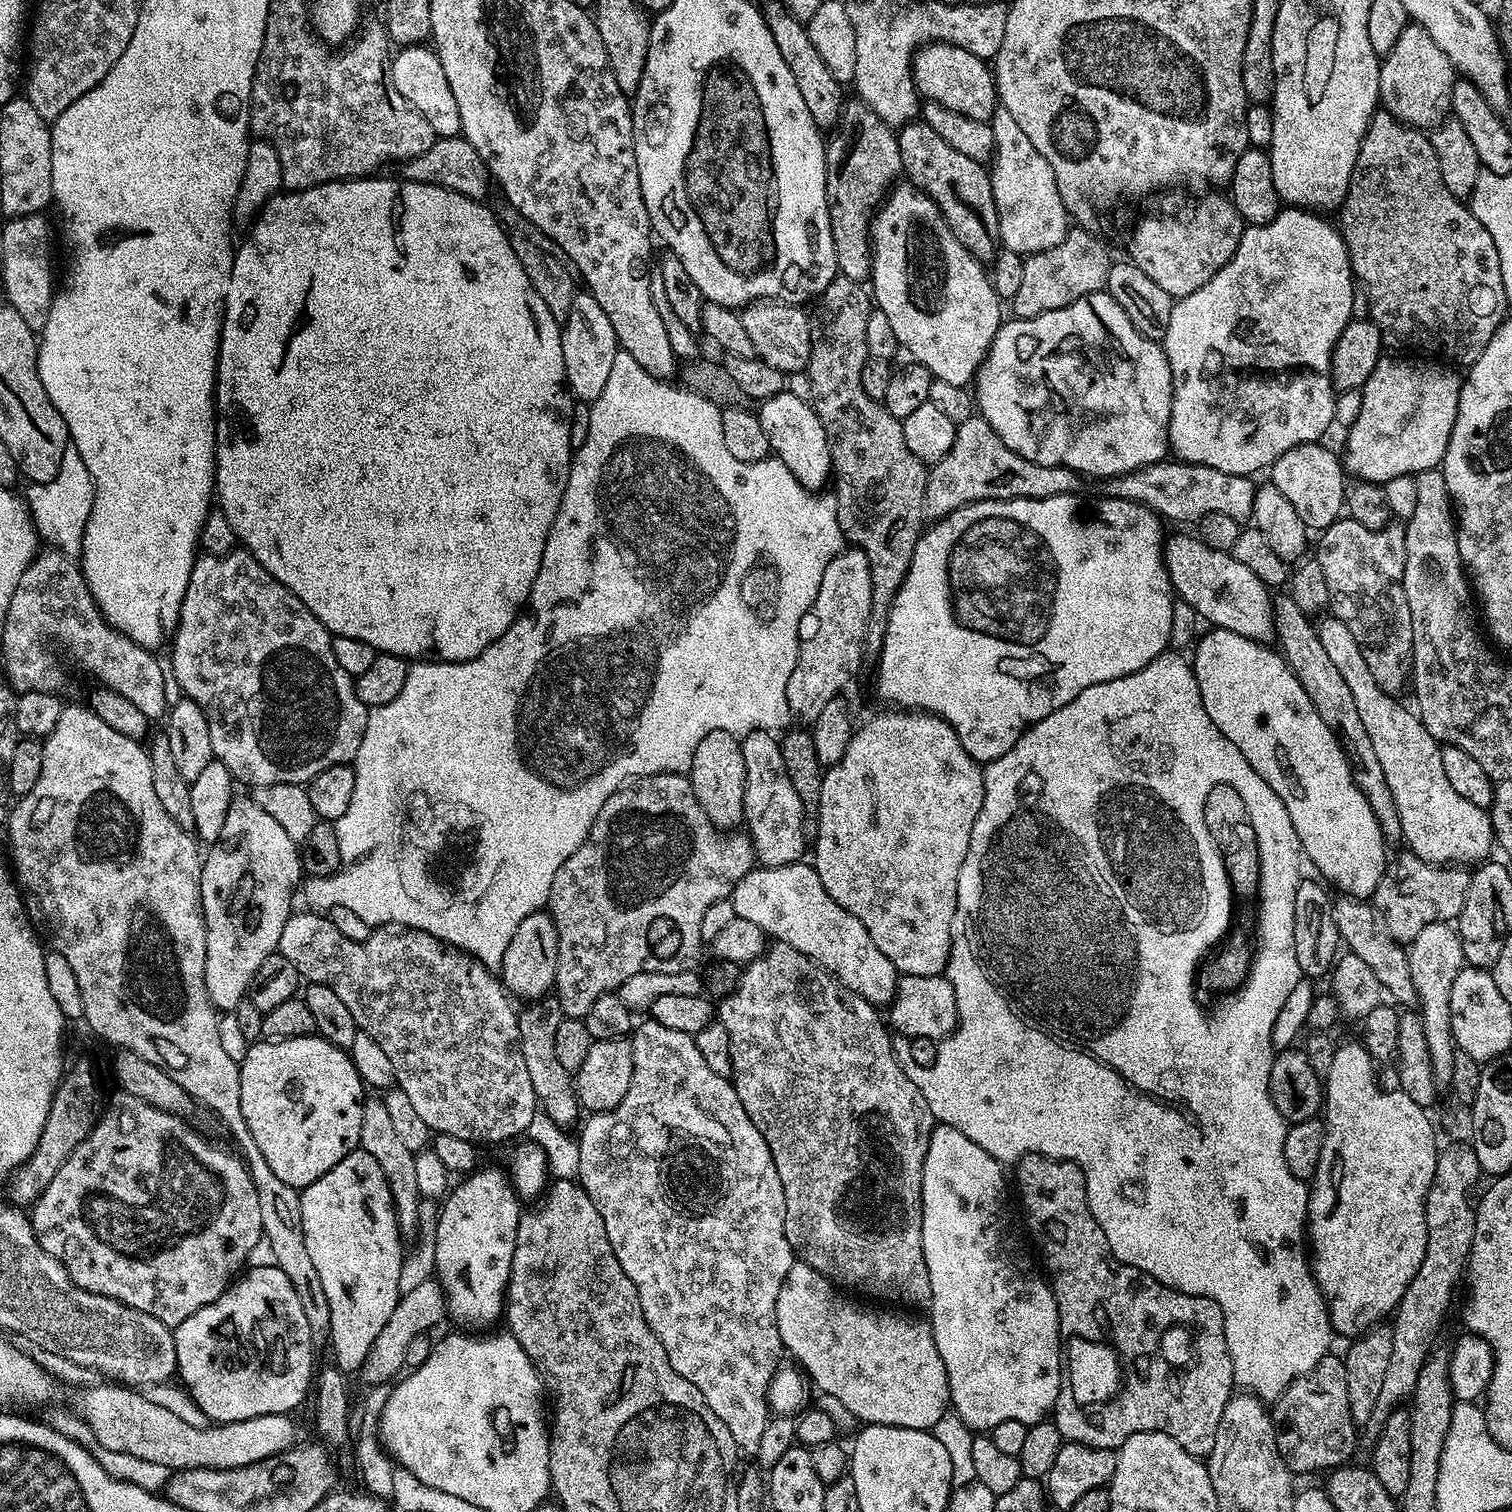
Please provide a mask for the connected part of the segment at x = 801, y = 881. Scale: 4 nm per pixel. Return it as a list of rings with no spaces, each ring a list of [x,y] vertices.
[[[797,862],[777,868],[757,866],[748,872],[736,884],[736,889],[732,891],[730,897],[737,917],[754,922],[761,927],[766,937],[781,944],[788,944],[803,956],[810,957],[829,976],[854,994],[866,998],[871,1004],[891,1005],[898,979],[896,967],[890,962],[890,958],[886,958],[886,954],[882,954],[882,950],[878,950],[878,946],[874,946],[874,938],[870,938],[866,926],[862,926],[862,922],[854,918],[854,914],[842,910],[842,906],[838,906],[838,902],[834,902],[834,898],[826,894],[815,867],[811,863],[804,863]]]

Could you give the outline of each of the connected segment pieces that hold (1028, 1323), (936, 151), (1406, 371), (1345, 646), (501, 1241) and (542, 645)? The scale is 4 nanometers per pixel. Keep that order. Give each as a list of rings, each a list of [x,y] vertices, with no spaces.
[[[947,1122],[935,1125],[930,1134],[926,1162],[922,1170],[922,1250],[926,1258],[926,1270],[930,1274],[930,1290],[932,1302],[930,1305],[930,1323],[934,1342],[938,1346],[938,1354],[942,1354],[942,1362],[946,1366],[948,1379],[948,1399],[955,1415],[962,1418],[973,1430],[990,1430],[998,1426],[998,1422],[1022,1422],[1026,1425],[1039,1424],[1044,1416],[1056,1404],[1056,1399],[1062,1392],[1062,1333],[1056,1296],[1052,1285],[1042,1275],[1041,1269],[1032,1265],[1032,1256],[1024,1249],[1016,1228],[1012,1225],[1012,1216],[1008,1213],[1008,1192],[1004,1189],[1004,1172],[1001,1161],[995,1160],[978,1142],[970,1142],[962,1130]]]
[[[923,122],[903,125],[896,141],[902,154],[903,175],[936,203],[952,233],[975,260],[995,261],[1000,234],[999,218],[991,178],[985,165],[954,150],[954,146],[950,146],[937,131]]]
[[[1388,354],[1380,359],[1378,366],[1374,366],[1374,374],[1370,374],[1370,378],[1364,383],[1359,393],[1360,409],[1357,410],[1356,421],[1348,432],[1348,449],[1342,452],[1345,469],[1351,475],[1353,472],[1355,479],[1360,482],[1382,486],[1390,478],[1440,468],[1444,463],[1450,434],[1454,430],[1462,383],[1461,373],[1440,362],[1429,362],[1424,358],[1399,360],[1396,356],[1399,355]]]
[[[1328,614],[1324,618],[1324,621],[1316,624],[1316,633],[1327,656],[1346,681],[1346,686],[1350,686],[1350,695],[1358,706],[1358,715],[1366,726],[1366,734],[1370,734],[1370,742],[1374,742],[1378,762],[1382,762],[1382,774],[1386,774],[1386,786],[1394,796],[1394,806],[1400,819],[1400,834],[1403,843],[1408,843],[1407,851],[1422,858],[1427,864],[1437,866],[1469,866],[1468,864],[1475,865],[1483,861],[1487,857],[1484,855],[1494,848],[1491,815],[1485,809],[1474,806],[1474,802],[1466,802],[1466,798],[1454,791],[1454,786],[1450,786],[1450,781],[1446,778],[1446,770],[1442,770],[1441,745],[1428,733],[1419,715],[1415,711],[1407,712],[1397,697],[1386,695],[1378,682],[1374,682],[1370,666],[1366,666],[1366,658],[1362,658],[1362,650],[1358,642],[1354,642],[1354,634],[1350,634],[1348,627],[1337,616]]]
[[[482,1168],[465,1175],[461,1179],[464,1181],[447,1193],[436,1221],[435,1275],[444,1290],[447,1315],[453,1316],[460,1324],[492,1324],[496,1319],[501,1319],[504,1297],[508,1291],[508,1275],[514,1258],[518,1222],[522,1215],[521,1201],[509,1177],[505,1173],[503,1176],[496,1168]]]
[[[622,350],[617,351],[614,367],[610,369],[610,379],[606,381],[602,394],[598,394],[598,398],[591,401],[590,407],[587,409],[589,430],[587,431],[586,442],[582,443],[580,448],[575,449],[572,457],[570,478],[566,478],[566,490],[562,494],[560,508],[553,515],[550,534],[546,538],[546,546],[542,550],[542,566],[538,570],[538,578],[534,578],[534,586],[528,596],[527,607],[516,617],[510,630],[506,630],[506,634],[502,634],[502,638],[498,638],[490,646],[486,646],[486,650],[482,650],[482,654],[478,654],[466,662],[441,660],[431,662],[432,664],[424,664],[428,662],[413,663],[408,669],[402,690],[398,690],[398,698],[386,702],[386,706],[378,706],[369,711],[366,718],[366,730],[362,734],[362,746],[358,746],[358,754],[354,761],[356,770],[354,774],[354,798],[350,798],[350,807],[346,809],[346,814],[342,814],[342,818],[335,821],[338,850],[340,851],[340,869],[333,876],[326,878],[314,876],[303,881],[302,896],[304,892],[304,900],[308,903],[305,905],[309,909],[327,910],[334,906],[346,906],[358,916],[361,925],[380,924],[376,926],[395,926],[400,930],[425,932],[453,949],[471,956],[485,968],[498,970],[502,966],[506,946],[510,946],[510,938],[514,938],[514,930],[518,930],[522,918],[541,911],[547,905],[550,886],[554,882],[554,874],[558,874],[558,870],[566,862],[566,858],[570,858],[570,854],[574,854],[574,850],[578,850],[578,846],[582,846],[582,842],[588,837],[589,826],[594,822],[594,818],[598,818],[598,810],[602,810],[604,803],[619,788],[639,777],[653,776],[659,772],[687,773],[691,769],[694,750],[698,746],[698,742],[702,742],[702,738],[706,738],[706,734],[710,734],[710,730],[726,730],[738,738],[743,738],[749,732],[775,733],[776,728],[784,730],[791,725],[788,723],[793,723],[794,717],[786,702],[786,682],[790,682],[790,674],[794,670],[796,659],[800,653],[800,623],[806,610],[810,610],[810,606],[822,586],[822,574],[826,574],[826,566],[830,566],[833,558],[838,553],[843,552],[846,547],[844,535],[838,526],[836,497],[832,494],[824,496],[825,494],[817,494],[803,488],[798,482],[798,478],[794,478],[794,474],[790,474],[790,470],[786,470],[784,463],[775,458],[759,460],[753,464],[738,462],[738,458],[734,458],[734,454],[730,454],[730,450],[726,450],[726,442],[722,438],[721,409],[716,407],[714,402],[707,401],[706,398],[689,391],[688,388],[684,386],[675,388],[674,385],[675,383],[667,380],[654,378],[649,372],[642,370],[642,366],[638,366],[638,362],[634,362],[634,358],[630,358],[630,354],[626,354]]]

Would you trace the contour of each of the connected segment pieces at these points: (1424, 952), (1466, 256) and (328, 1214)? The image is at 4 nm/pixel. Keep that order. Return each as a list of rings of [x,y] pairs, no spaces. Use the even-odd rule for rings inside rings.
[[[1430,923],[1410,942],[1408,961],[1414,978],[1420,1021],[1426,1032],[1426,1046],[1430,1048],[1430,1062],[1434,1066],[1437,1085],[1447,1086],[1450,1082],[1450,1069],[1454,1067],[1454,1054],[1457,1052],[1450,1026],[1450,989],[1454,978],[1466,967],[1462,954],[1461,940],[1455,927],[1449,923]]]
[[[1377,110],[1372,115],[1372,120],[1368,124],[1366,134],[1360,143],[1358,158],[1354,162],[1352,177],[1346,190],[1346,198],[1338,209],[1339,227],[1342,229],[1344,245],[1348,251],[1348,261],[1352,264],[1352,274],[1357,281],[1364,283],[1364,288],[1368,291],[1368,312],[1372,323],[1378,326],[1380,339],[1383,347],[1388,350],[1400,350],[1396,348],[1409,348],[1409,353],[1423,354],[1428,358],[1435,358],[1440,362],[1447,362],[1452,366],[1459,366],[1467,370],[1486,350],[1490,338],[1498,330],[1498,326],[1506,319],[1506,301],[1504,297],[1502,269],[1499,265],[1498,249],[1494,244],[1489,230],[1475,217],[1461,197],[1450,194],[1446,190],[1446,182],[1442,182],[1442,170],[1438,166],[1438,154],[1434,154],[1434,146],[1431,139],[1421,129],[1412,128],[1408,124],[1403,124],[1398,118],[1394,118],[1383,110]]]
[[[357,1150],[303,1189],[300,1201],[306,1250],[330,1302],[330,1348],[336,1351],[334,1360],[340,1371],[355,1373],[402,1295],[400,1271],[406,1248],[400,1245],[390,1186],[378,1162]]]

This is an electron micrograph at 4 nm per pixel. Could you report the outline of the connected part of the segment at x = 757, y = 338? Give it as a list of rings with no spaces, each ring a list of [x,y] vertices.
[[[753,300],[739,309],[743,329],[750,334],[756,347],[756,356],[785,374],[803,373],[810,362],[810,326],[812,321],[807,311],[798,304],[785,304],[782,300]]]

